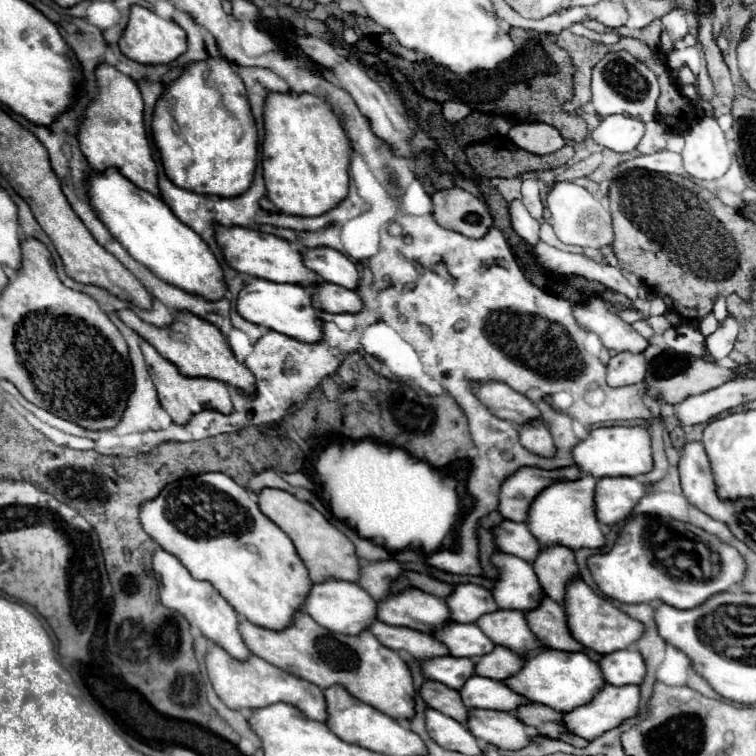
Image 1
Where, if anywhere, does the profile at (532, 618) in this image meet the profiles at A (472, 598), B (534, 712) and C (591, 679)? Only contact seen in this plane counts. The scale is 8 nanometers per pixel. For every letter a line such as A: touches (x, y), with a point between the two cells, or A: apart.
A: apart
B: apart
C: touches (572, 651)

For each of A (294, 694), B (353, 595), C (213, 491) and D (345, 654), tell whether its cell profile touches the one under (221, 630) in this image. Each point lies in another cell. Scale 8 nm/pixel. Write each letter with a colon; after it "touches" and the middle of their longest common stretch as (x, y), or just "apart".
A: touches (229, 653)
B: apart
C: touches (201, 579)
D: touches (241, 636)

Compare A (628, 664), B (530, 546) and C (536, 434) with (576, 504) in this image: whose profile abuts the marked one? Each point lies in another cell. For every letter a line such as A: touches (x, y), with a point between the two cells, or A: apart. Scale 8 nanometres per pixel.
A: apart
B: touches (532, 534)
C: apart

